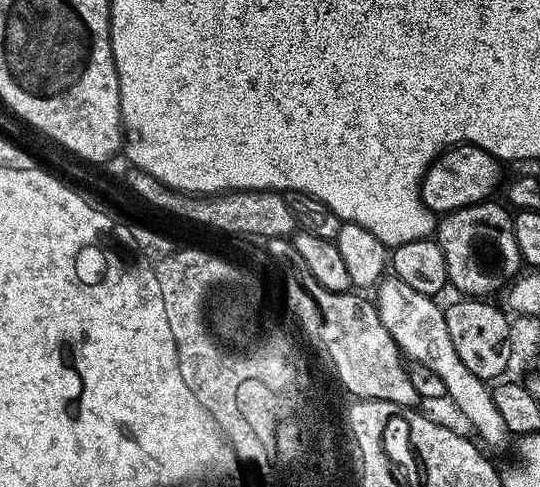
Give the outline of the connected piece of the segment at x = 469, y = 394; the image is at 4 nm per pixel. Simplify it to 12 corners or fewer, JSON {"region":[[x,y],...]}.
{"region":[[394,275],[377,308],[408,362],[446,396],[488,450],[509,440],[488,382],[453,348],[444,306]]}

